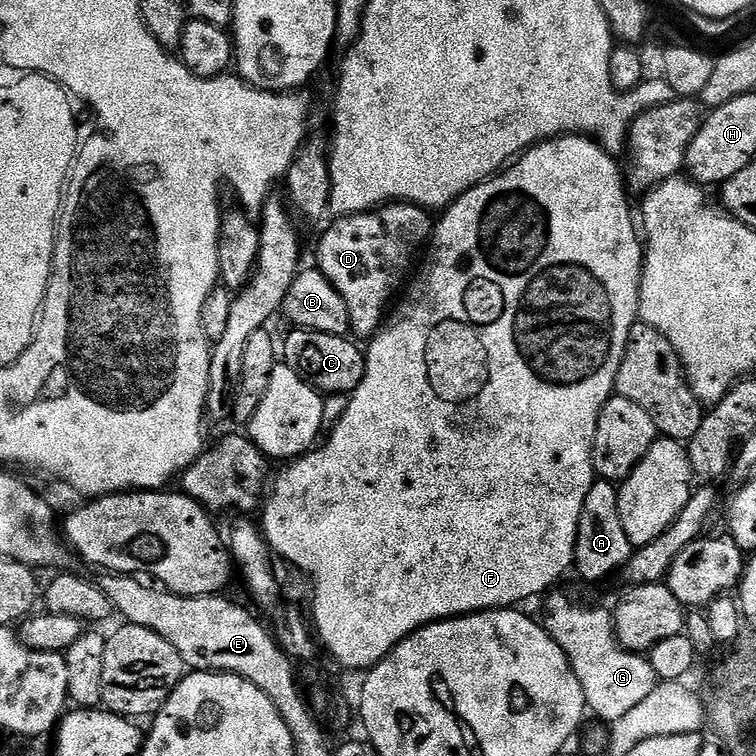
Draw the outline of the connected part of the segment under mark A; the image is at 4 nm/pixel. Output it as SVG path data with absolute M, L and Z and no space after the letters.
M597 479L590 486L590 494L586 494L578 522L575 575L580 575L584 580L604 580L615 572L617 575L628 563L633 551L630 538L626 538L626 530L622 530L622 514L618 514L617 485L610 480Z

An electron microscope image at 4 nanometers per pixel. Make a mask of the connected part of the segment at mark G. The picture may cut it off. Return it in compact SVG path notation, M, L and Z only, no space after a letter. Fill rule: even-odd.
M561 590L547 593L542 623L544 629L562 646L562 654L570 662L578 682L582 682L582 694L589 713L597 721L613 722L625 717L634 706L640 705L658 683L654 666L650 666L647 655L628 652L616 637L616 622L611 611L604 608L587 608L571 600Z

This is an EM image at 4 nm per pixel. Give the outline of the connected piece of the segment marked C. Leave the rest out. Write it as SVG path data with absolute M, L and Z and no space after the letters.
M296 328L282 340L282 360L325 397L340 396L343 392L351 394L362 382L366 359L362 348L351 342L356 343L348 336L308 332L305 328Z

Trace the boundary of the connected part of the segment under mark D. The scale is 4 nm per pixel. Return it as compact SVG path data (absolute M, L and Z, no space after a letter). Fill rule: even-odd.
M393 202L373 208L370 212L356 212L352 216L333 219L331 221L333 224L321 234L314 264L334 286L334 290L338 290L338 294L342 294L342 302L346 302L346 310L350 310L350 326L353 337L371 338L380 331L386 319L386 313L393 303L392 295L396 291L398 291L397 293L401 291L402 285L405 283L404 275L408 271L410 271L409 273L413 271L412 259L415 258L416 251L420 247L421 251L429 243L434 220L433 217L428 216L431 215L416 204Z

